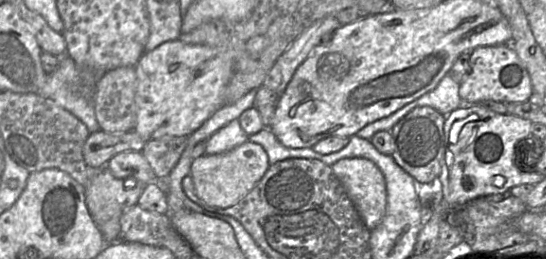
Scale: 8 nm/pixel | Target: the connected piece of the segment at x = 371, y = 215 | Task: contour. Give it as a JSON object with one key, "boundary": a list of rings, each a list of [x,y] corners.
{"boundary":[[[364,158],[340,159],[331,168],[364,224],[372,231],[386,212],[387,191],[382,172],[373,162]]]}

